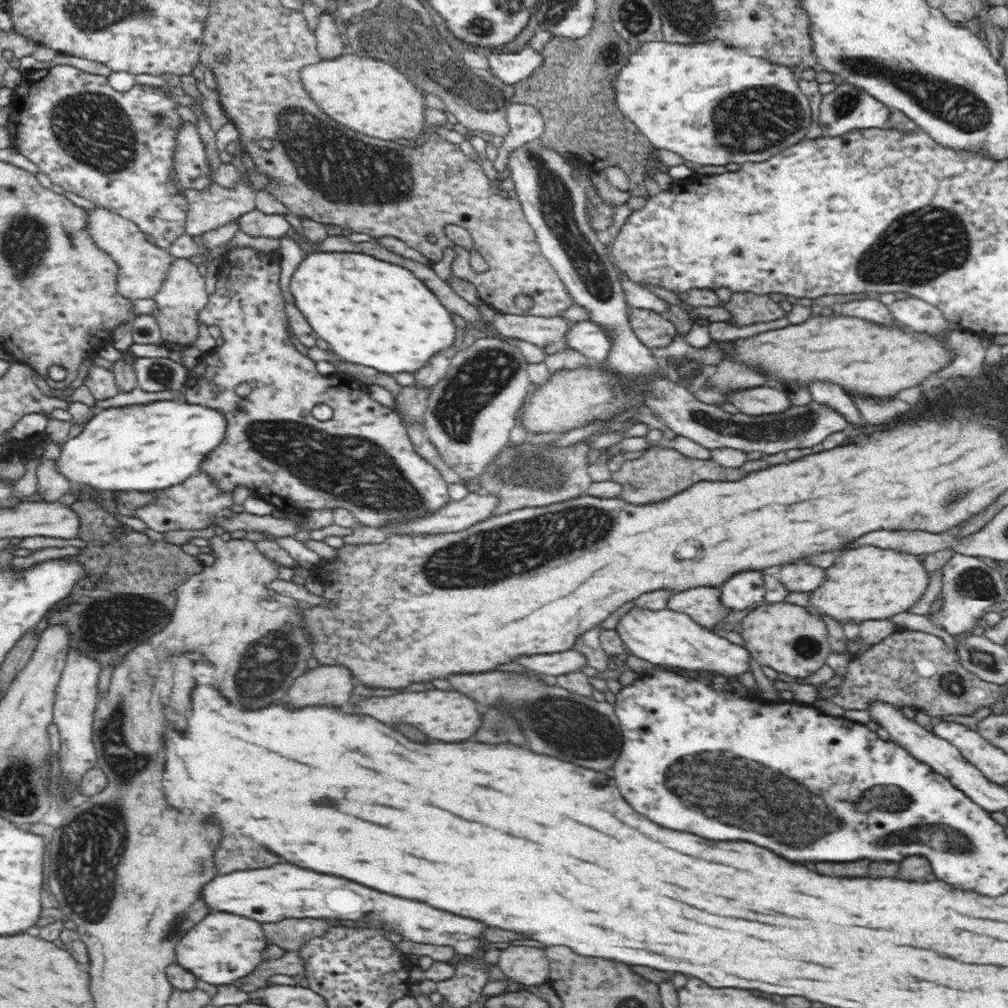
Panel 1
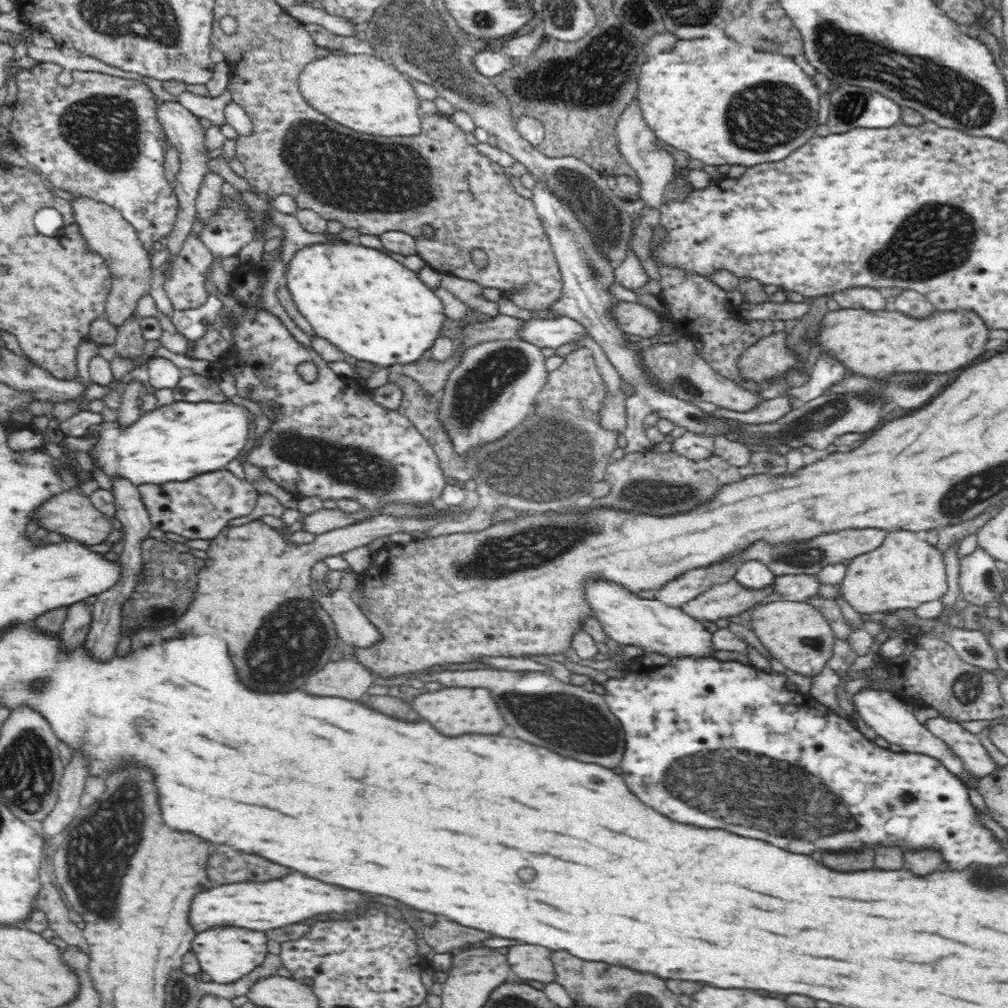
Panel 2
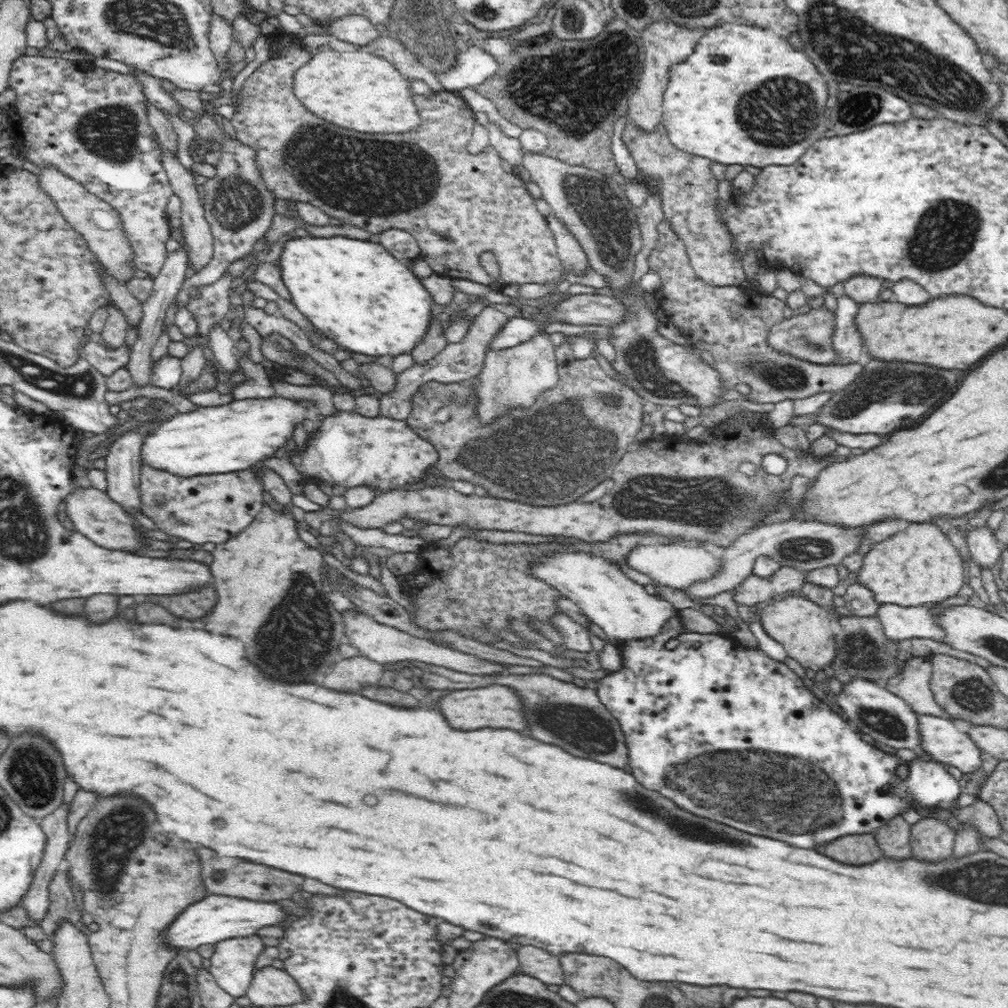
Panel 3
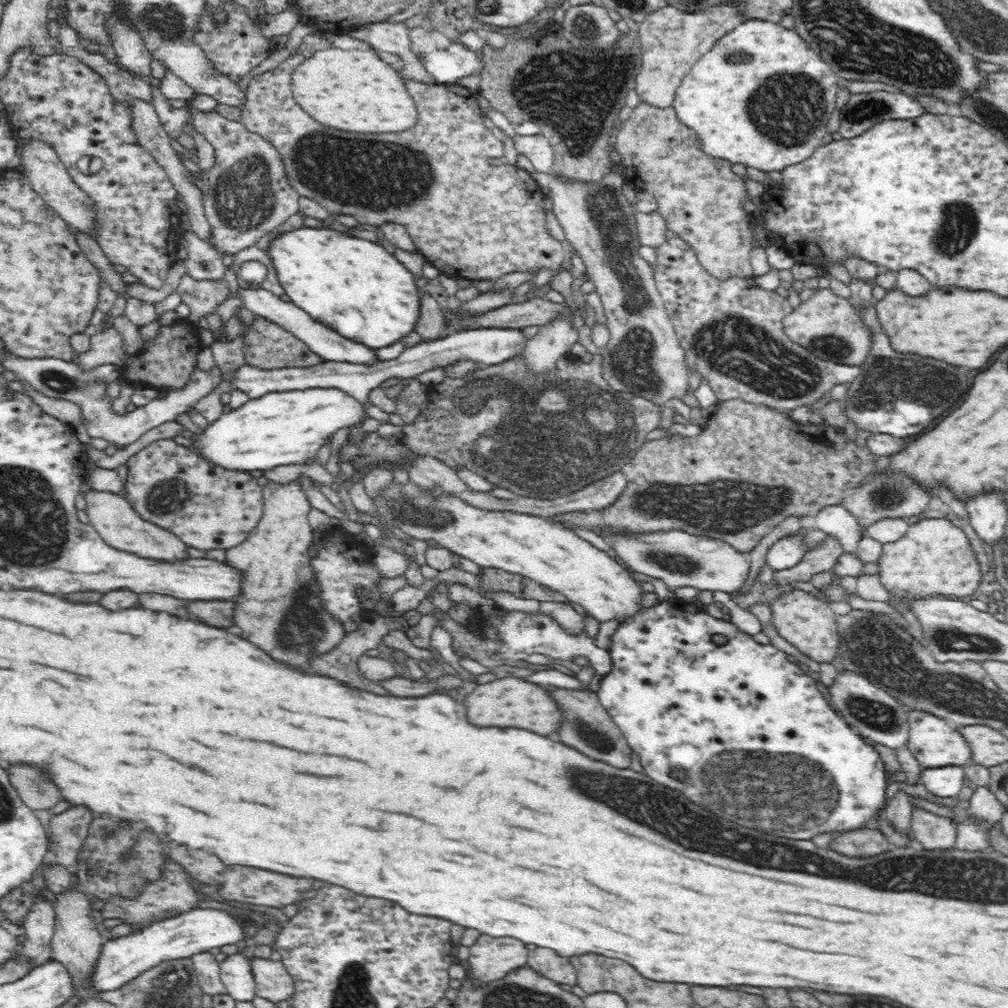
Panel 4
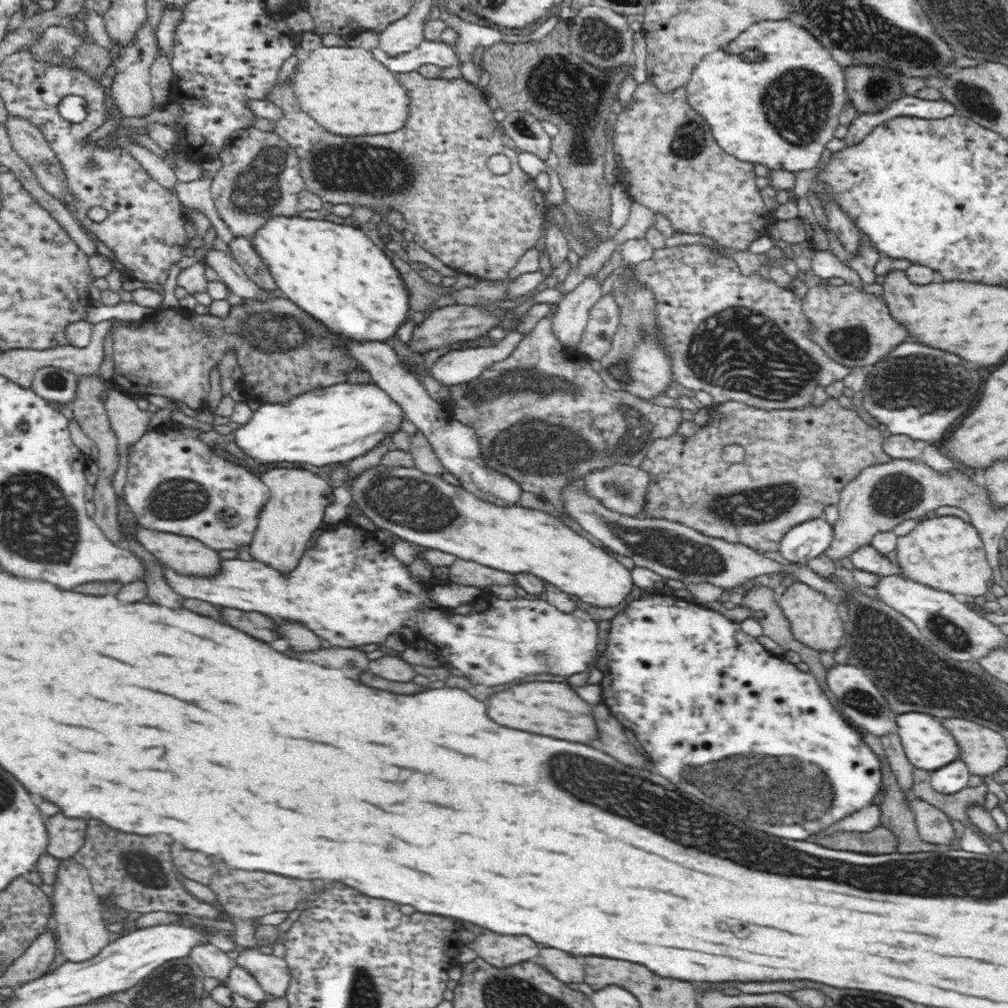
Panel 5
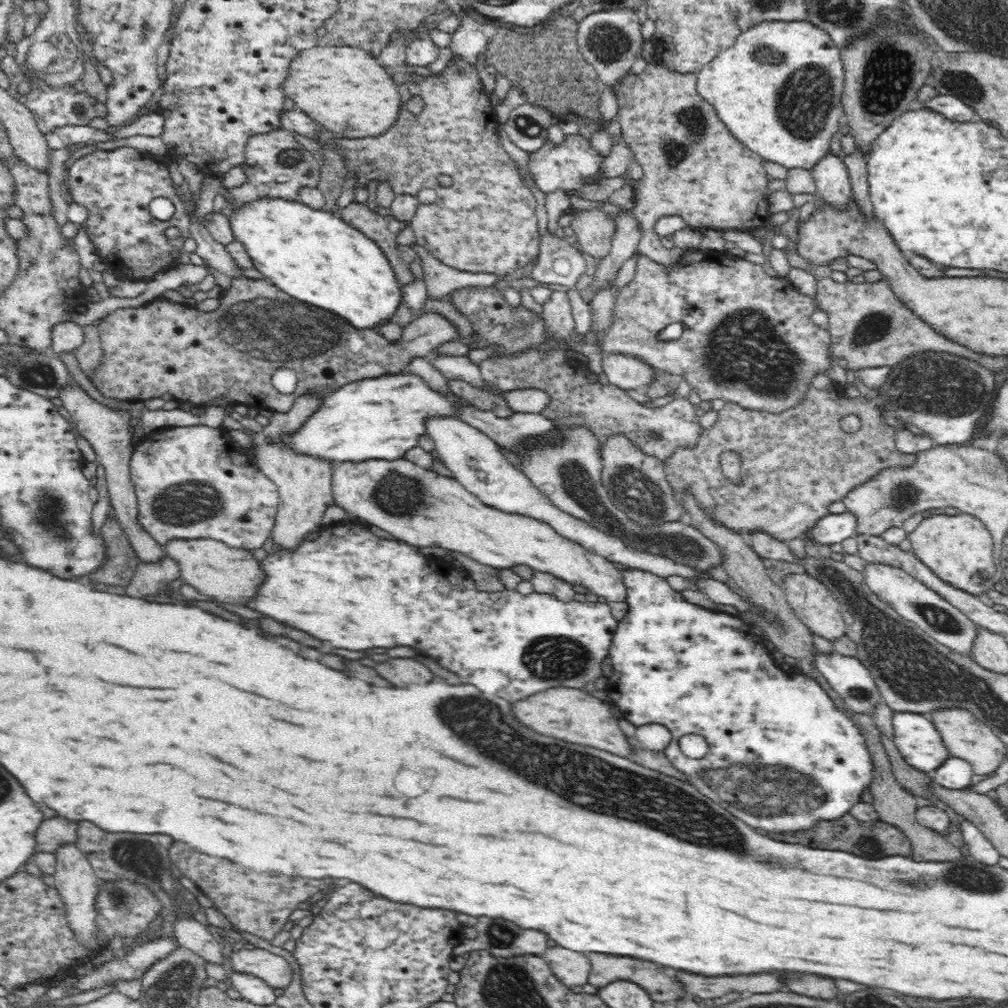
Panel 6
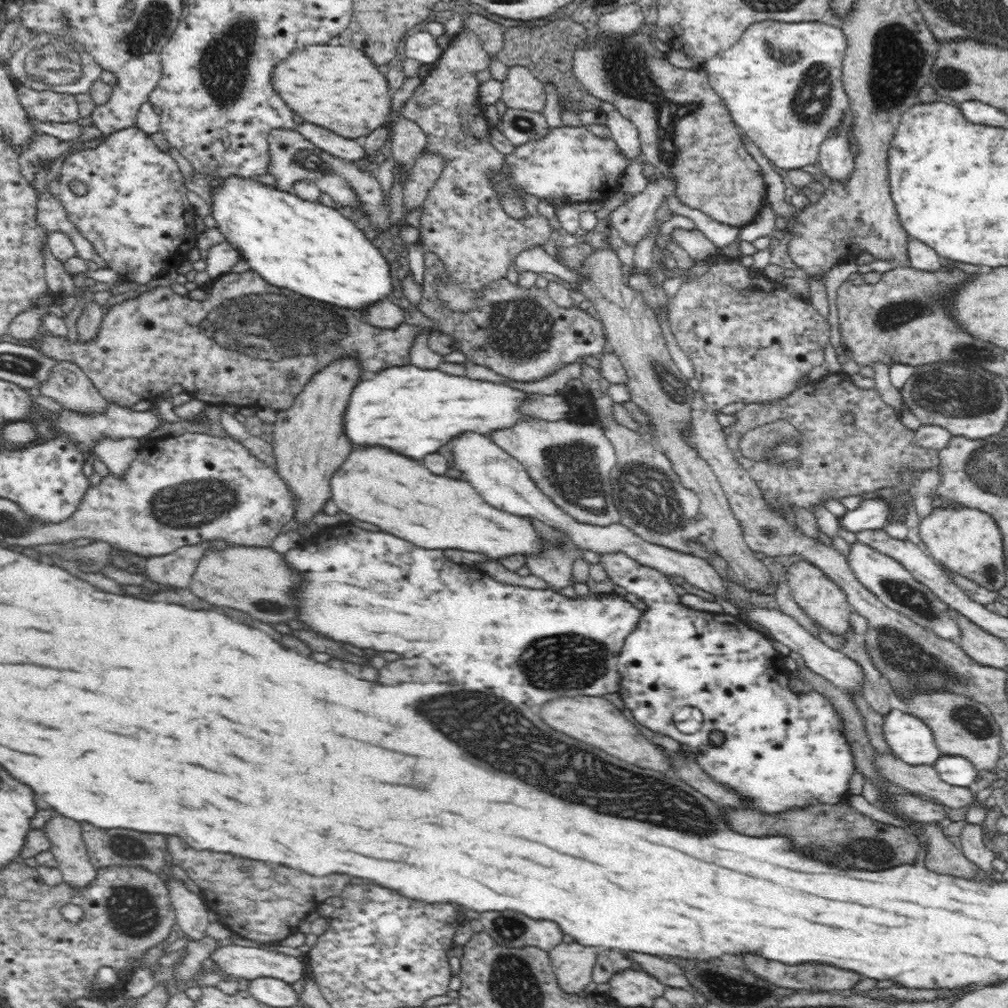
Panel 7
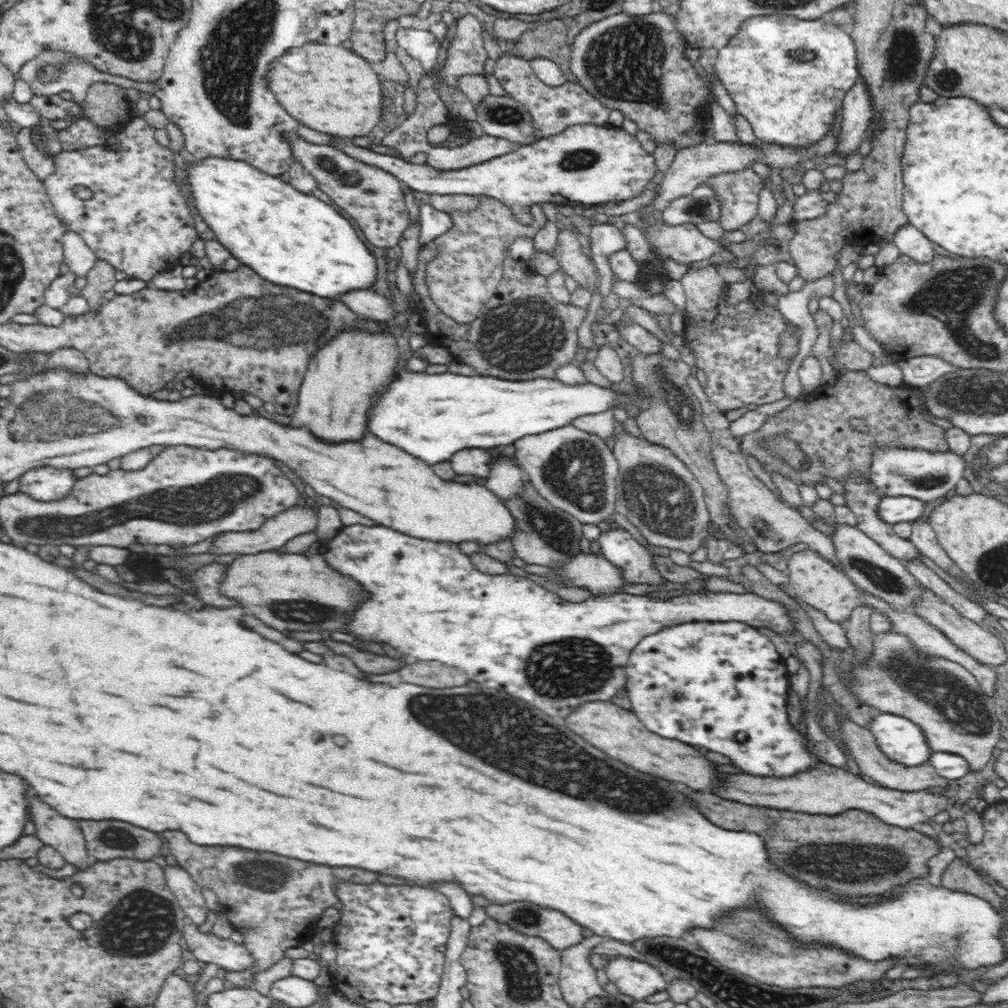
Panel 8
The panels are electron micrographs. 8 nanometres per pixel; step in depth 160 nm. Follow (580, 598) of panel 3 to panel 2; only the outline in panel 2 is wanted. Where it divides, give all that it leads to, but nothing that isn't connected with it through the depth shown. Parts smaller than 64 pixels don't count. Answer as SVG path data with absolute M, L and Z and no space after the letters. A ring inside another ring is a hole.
M598 581L596 586L588 586L587 602L592 602L593 617L601 623L607 637L620 645L638 645L644 650L644 654L656 653L669 658L708 657L708 654L714 654L713 635L697 619L687 616L680 607L669 606L660 599L644 599L636 593L628 594L628 590L612 586L610 581Z

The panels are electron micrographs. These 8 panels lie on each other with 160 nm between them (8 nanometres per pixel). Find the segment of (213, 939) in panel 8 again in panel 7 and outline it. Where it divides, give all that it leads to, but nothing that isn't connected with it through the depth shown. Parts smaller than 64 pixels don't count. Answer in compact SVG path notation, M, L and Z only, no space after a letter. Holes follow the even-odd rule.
M235 943L218 946L208 957L229 976L250 981L270 977L293 984L306 974L306 961L303 959Z

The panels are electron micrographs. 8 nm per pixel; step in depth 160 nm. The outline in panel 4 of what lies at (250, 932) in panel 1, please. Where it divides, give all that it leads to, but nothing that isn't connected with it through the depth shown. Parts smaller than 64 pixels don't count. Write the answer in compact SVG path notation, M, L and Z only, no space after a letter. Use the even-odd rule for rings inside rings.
M241 951L222 961L220 974L225 992L230 997L234 1000L246 1000L246 1002L254 1000L257 994L248 952Z

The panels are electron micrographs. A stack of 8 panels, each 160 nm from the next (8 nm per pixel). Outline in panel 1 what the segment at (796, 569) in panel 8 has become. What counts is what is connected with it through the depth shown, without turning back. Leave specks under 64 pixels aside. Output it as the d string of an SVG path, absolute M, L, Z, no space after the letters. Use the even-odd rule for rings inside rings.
M782 601L763 603L752 609L740 620L746 641L746 650L761 665L774 668L794 679L805 679L824 666L826 658L832 653L828 642L828 630L822 619L809 614L802 606Z

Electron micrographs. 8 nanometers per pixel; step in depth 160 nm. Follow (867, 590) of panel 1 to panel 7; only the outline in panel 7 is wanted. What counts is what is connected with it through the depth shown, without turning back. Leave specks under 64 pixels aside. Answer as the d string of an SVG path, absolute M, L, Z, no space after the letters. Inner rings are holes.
M936 507L919 524L921 544L949 572L998 592L1006 586L1006 569L1001 530L988 513L977 508Z

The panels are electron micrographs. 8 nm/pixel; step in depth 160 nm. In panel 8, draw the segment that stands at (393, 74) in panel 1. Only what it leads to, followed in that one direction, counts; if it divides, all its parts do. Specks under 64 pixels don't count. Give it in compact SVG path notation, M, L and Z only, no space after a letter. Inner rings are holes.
M308 43L297 47L296 54L290 56L288 68L288 54L286 64L284 58L276 57L271 62L272 70L266 75L268 88L276 94L278 102L292 114L292 118L300 120L308 128L314 128L333 137L351 140L353 137L366 137L368 132L380 122L382 114L382 86L370 64L360 58L355 51L341 45L328 46L318 43ZM292 62L298 68L292 68Z

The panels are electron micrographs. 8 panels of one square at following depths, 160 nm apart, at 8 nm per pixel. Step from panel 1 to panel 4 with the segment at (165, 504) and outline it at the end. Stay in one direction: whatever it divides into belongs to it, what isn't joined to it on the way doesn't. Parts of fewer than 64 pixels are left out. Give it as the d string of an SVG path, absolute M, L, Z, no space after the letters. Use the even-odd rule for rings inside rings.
M160 439L143 448L126 462L127 479L124 498L146 521L176 534L189 547L202 551L216 548L229 549L244 542L250 530L263 514L263 490L255 477L245 471L219 468L189 452L176 439Z

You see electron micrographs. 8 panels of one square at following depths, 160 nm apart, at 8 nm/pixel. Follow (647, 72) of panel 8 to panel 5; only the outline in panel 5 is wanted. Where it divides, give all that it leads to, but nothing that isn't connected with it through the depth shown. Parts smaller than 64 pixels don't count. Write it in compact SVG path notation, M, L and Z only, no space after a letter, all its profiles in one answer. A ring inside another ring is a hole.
M648 77L638 84L630 100L620 113L613 115L613 119L614 150L624 161L622 185L634 202L646 206L656 216L666 217L677 232L704 234L724 248L746 250L765 234L771 213L765 209L761 190L756 185L755 165L738 162L716 146L704 118L688 110L684 86L662 92Z

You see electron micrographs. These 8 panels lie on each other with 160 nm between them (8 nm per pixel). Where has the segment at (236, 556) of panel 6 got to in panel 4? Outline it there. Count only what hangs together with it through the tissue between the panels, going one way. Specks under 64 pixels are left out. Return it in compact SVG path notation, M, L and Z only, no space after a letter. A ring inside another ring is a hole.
M88 490L85 497L88 502L86 512L90 524L106 544L147 559L166 562L190 559L187 551L189 546L185 542L182 542L173 532L144 520L122 495Z

